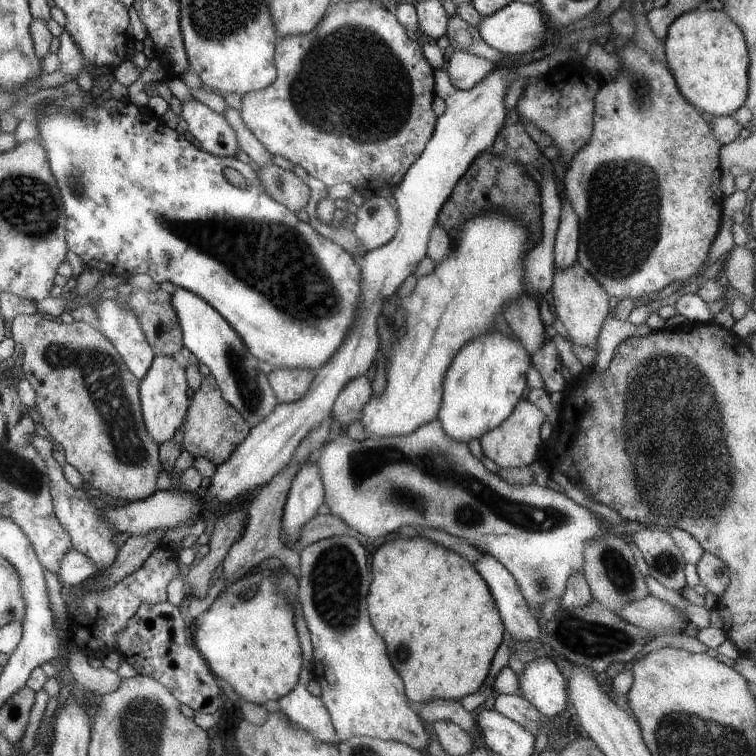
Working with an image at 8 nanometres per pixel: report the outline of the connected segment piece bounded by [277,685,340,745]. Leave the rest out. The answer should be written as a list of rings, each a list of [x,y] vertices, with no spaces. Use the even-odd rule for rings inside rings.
[[[294,687],[286,696],[278,700],[279,710],[289,721],[310,736],[325,743],[338,745],[340,740],[335,731],[330,712],[320,697]]]

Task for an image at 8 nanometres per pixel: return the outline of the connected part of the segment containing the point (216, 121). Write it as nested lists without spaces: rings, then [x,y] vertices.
[[[194,98],[182,104],[180,116],[202,144],[202,150],[217,157],[234,157],[239,148],[238,139],[225,116]]]

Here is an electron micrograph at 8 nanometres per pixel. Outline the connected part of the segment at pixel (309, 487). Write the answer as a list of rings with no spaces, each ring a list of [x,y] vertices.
[[[306,461],[302,463],[301,469],[292,481],[285,509],[282,517],[282,532],[286,534],[286,542],[289,546],[294,546],[300,538],[300,531],[314,515],[320,514],[324,510],[325,488],[323,478],[321,477],[320,465]]]

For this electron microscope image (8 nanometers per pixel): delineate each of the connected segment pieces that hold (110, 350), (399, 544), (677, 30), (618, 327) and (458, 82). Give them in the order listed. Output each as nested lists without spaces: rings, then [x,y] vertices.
[[[34,313],[19,314],[11,322],[13,339],[23,346],[25,379],[37,394],[35,409],[51,440],[62,444],[66,462],[80,472],[88,488],[98,488],[101,494],[131,502],[152,496],[164,470],[158,457],[159,446],[148,434],[143,419],[139,395],[141,380],[127,367],[112,342],[95,325],[84,321],[67,324]]]
[[[422,536],[386,539],[370,564],[374,578],[367,609],[376,632],[384,638],[391,663],[402,677],[407,700],[414,707],[434,699],[461,700],[479,690],[494,653],[504,641],[505,626],[488,583],[467,559]]]
[[[701,7],[681,14],[668,27],[664,38],[666,65],[674,75],[680,92],[690,104],[701,112],[716,115],[730,115],[745,104],[747,97],[748,69],[750,57],[744,35],[740,27],[723,11],[702,10]]]
[[[608,315],[605,323],[602,323],[602,328],[594,346],[597,356],[593,367],[597,372],[606,370],[615,348],[620,342],[631,336],[645,336],[651,332],[651,328],[646,323],[636,326],[631,322],[621,320],[616,315]]]
[[[454,51],[448,60],[447,73],[454,87],[468,91],[496,68],[484,57],[464,51]]]

